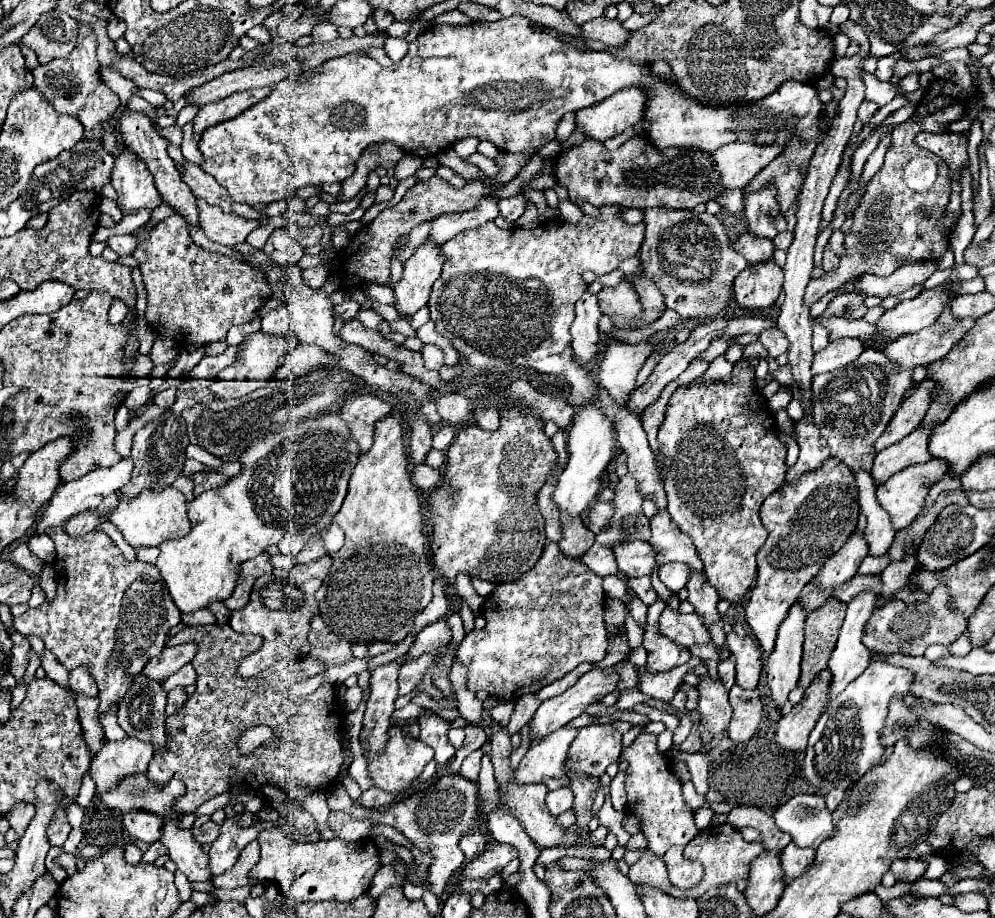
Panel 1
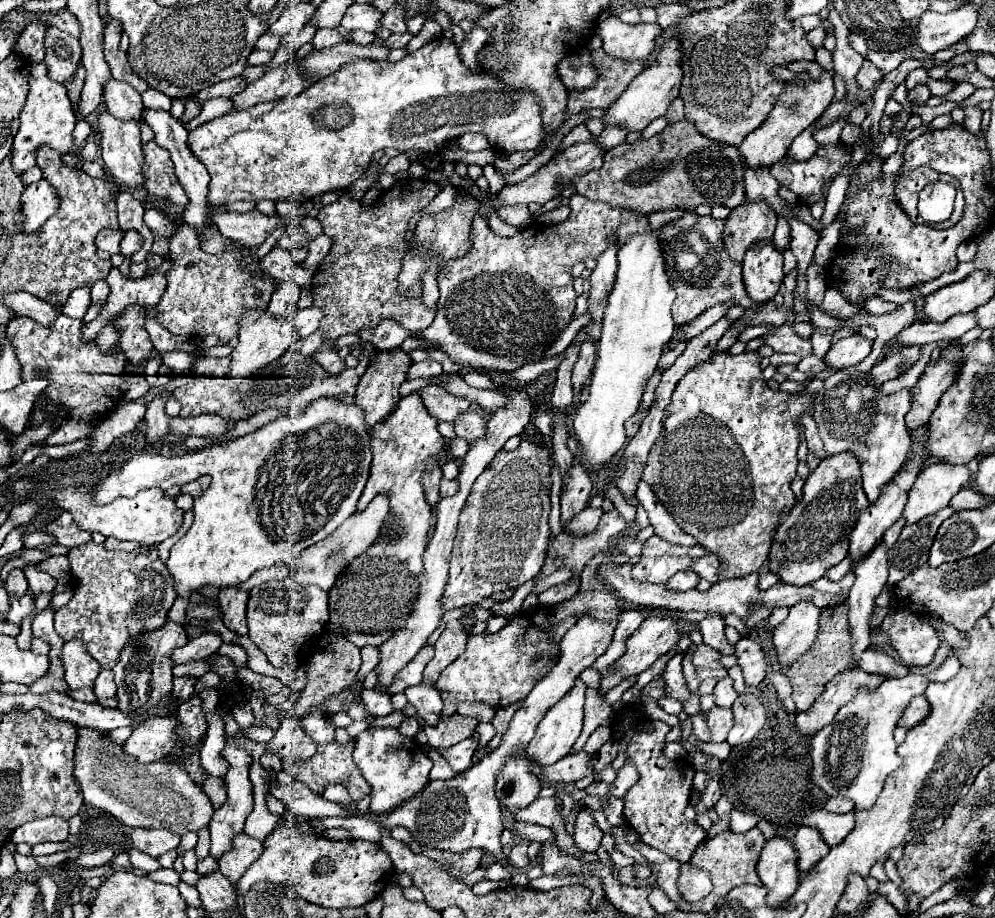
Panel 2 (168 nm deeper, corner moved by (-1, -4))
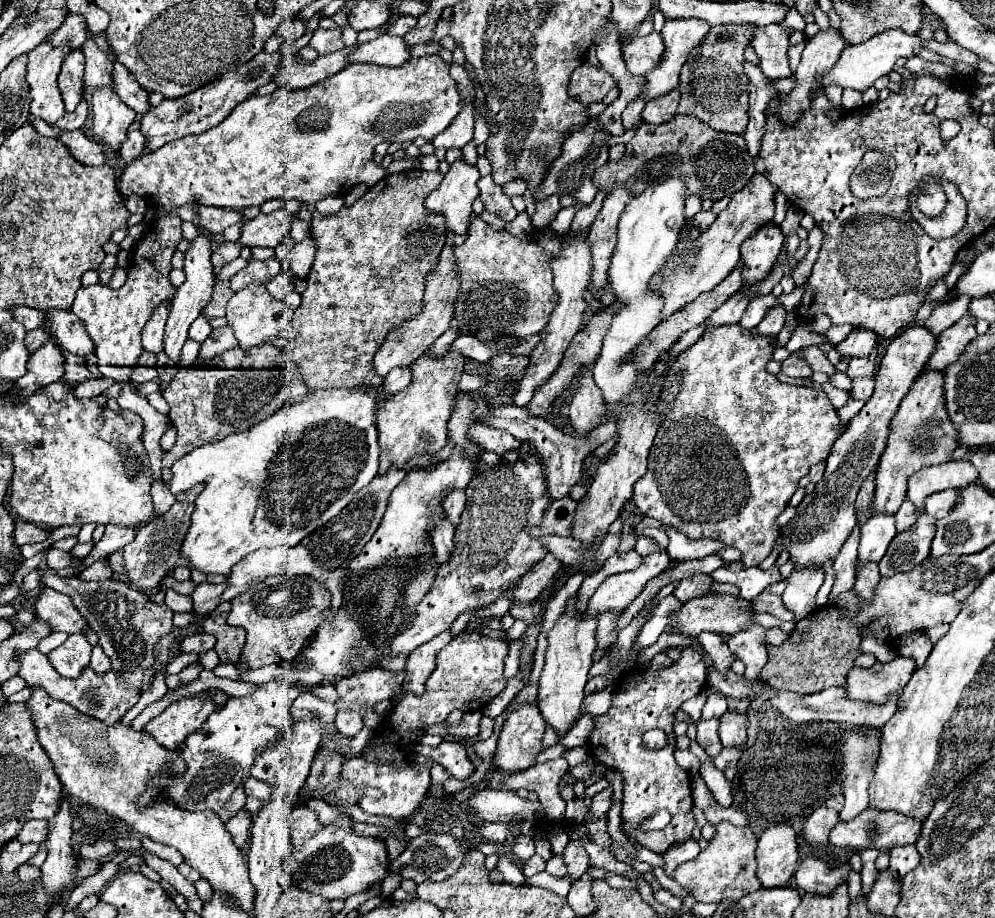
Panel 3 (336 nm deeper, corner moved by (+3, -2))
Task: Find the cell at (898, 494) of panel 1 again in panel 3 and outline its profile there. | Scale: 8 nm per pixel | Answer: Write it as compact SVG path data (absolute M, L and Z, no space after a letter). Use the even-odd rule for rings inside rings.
M969 460L959 462L945 462L939 466L929 466L919 470L909 478L907 498L917 506L923 508L923 502L929 494L941 490L961 490L969 484L977 482L977 470Z

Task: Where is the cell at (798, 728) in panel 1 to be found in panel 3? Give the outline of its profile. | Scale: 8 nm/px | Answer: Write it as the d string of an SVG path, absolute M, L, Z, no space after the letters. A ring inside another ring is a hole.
M897 656L891 662L877 662L873 668L853 668L845 692L853 700L883 704L891 694L901 694L915 670L913 658Z

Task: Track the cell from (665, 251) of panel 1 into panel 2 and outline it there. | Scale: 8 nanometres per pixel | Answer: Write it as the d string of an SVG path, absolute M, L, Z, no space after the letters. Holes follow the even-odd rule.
M687 212L685 216L661 226L661 252L665 252L665 272L669 276L671 288L675 288L675 294L677 294L675 304L673 304L673 320L677 326L691 322L695 316L703 314L715 304L733 302L735 306L743 306L743 308L753 306L753 300L749 300L743 288L741 264L729 260L729 254L725 252L725 246L721 240L723 226L725 226L725 220L715 220L713 216L699 216L695 212Z

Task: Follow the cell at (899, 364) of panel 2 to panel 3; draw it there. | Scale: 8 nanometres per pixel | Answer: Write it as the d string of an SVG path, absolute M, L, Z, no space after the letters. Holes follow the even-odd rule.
M855 378L853 380L853 390L851 390L851 396L855 400L869 400L871 398L871 392L873 392L873 378Z

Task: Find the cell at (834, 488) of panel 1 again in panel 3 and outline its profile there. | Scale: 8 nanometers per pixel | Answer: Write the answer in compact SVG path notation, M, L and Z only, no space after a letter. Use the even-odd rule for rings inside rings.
M907 326L899 336L891 340L887 352L881 360L879 372L875 376L875 392L861 412L847 424L845 432L833 444L833 452L827 458L827 468L823 478L817 482L813 494L807 494L797 506L795 518L781 528L783 548L789 550L795 568L805 568L807 564L823 564L827 558L835 558L845 540L849 538L857 516L855 516L855 496L861 482L875 472L879 458L885 450L889 436L889 422L895 416L899 402L907 394L913 380L921 374L927 360L937 346L937 336L925 326Z

